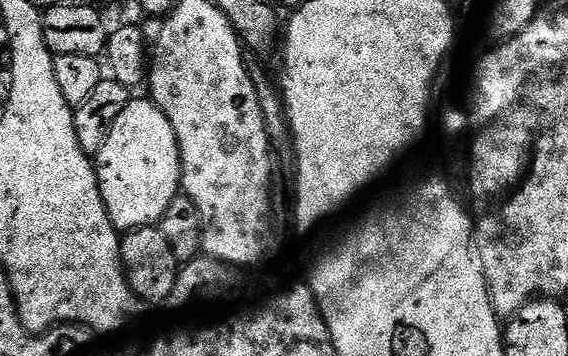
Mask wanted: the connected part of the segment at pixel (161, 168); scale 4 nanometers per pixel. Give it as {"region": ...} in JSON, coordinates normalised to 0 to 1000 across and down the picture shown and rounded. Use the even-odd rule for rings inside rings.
{"region":[[[259,272],[232,275],[217,298],[213,317],[197,340],[188,376],[181,382],[181,404],[174,410],[165,438],[164,466],[181,573],[188,579],[192,621],[211,654],[232,649],[236,638],[264,638],[278,629],[280,612],[298,581],[298,565],[305,565],[305,553],[319,537],[315,410],[308,396],[305,351],[298,351],[290,317],[283,317],[283,306],[276,306],[276,295]]]}

